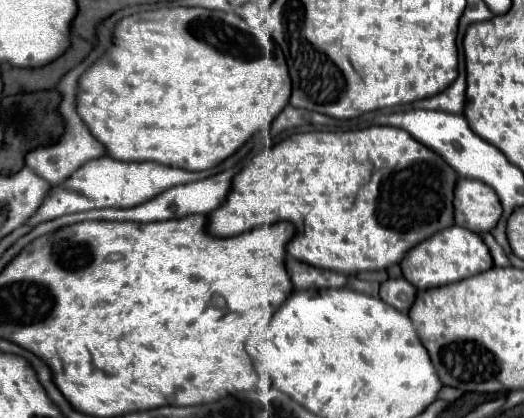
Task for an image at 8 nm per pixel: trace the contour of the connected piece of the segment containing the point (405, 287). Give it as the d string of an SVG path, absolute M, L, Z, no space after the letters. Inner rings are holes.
M387 279L381 283L381 289L379 289L379 297L403 313L407 313L407 309L411 307L415 293L417 289L405 279Z

